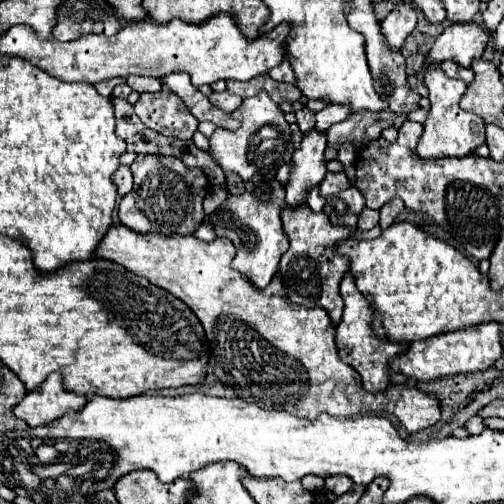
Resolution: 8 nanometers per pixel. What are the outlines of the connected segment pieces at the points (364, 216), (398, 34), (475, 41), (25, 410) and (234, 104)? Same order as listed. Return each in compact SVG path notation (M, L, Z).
M364 207L360 217L358 217L358 229L360 231L368 231L368 229L372 229L376 225L378 225L378 211L372 211L372 209Z
M408 1L398 3L382 21L382 33L388 39L390 47L394 49L400 49L404 45L404 39L412 33L414 27L416 27L416 9Z
M454 23L438 35L428 59L432 63L452 59L462 67L470 67L472 59L482 57L488 39L490 31L478 23Z
M52 373L58 379L46 379L38 389L24 395L24 399L14 407L14 415L24 419L30 427L38 427L60 419L64 413L78 411L86 405L86 397L78 393L64 391L60 373Z
M228 91L212 93L212 95L210 95L210 101L212 101L212 105L220 107L220 109L222 109L222 111L226 111L226 113L232 113L232 111L234 111L234 109L238 109L238 107L240 107L240 103L242 103L242 99L240 99L240 97L236 97L236 95L228 93Z

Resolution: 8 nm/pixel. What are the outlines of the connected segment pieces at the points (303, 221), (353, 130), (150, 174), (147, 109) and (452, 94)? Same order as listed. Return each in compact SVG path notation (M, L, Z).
M306 203L298 207L284 205L282 207L282 225L290 239L290 249L280 259L278 275L282 277L290 301L298 305L316 305L324 307L334 325L338 325L342 317L342 297L340 297L340 279L348 269L348 257L338 255L334 247L350 237L350 229L344 225L332 225L324 211L314 213Z
M360 111L360 113L352 113L346 121L340 121L336 125L332 125L326 135L328 135L328 143L338 147L342 143L354 143L356 141L356 149L362 147L372 139L378 139L382 129L392 127L394 123L394 113L392 111L382 111L382 113L372 113L372 111Z
M138 155L136 161L130 165L130 171L134 177L134 189L128 195L124 195L118 205L118 217L122 225L138 233L162 233L162 235L174 235L174 233L190 235L196 231L196 227L204 219L202 201L206 197L206 185L208 185L208 179L202 169L184 167L180 159L172 159L172 157L156 159L152 155Z
M164 85L156 93L140 93L134 111L146 127L160 135L192 139L198 129L198 121L192 119L184 101Z
M432 67L424 71L424 83L428 87L430 113L424 121L424 133L418 141L418 155L422 159L438 159L438 157L464 157L474 153L478 145L484 143L484 121L470 111L464 111L458 103L466 91L466 83L458 79L446 77L440 67Z

